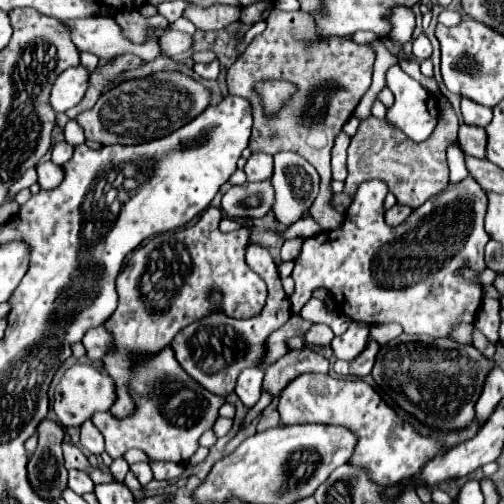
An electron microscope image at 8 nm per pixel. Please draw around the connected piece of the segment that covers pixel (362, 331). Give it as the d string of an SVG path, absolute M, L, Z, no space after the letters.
M352 322L350 328L342 334L342 336L336 336L332 340L332 350L334 350L334 356L340 358L340 360L354 360L368 344L368 324L358 324L358 322Z

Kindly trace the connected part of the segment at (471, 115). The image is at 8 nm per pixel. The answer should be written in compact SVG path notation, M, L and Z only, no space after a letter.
M462 98L460 110L462 110L464 122L472 124L472 126L488 126L488 122L492 120L492 110L472 102L470 98Z

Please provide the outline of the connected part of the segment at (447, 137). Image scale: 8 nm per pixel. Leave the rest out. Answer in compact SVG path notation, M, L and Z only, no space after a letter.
M446 98L440 102L440 110L442 116L434 134L420 144L406 138L400 130L390 128L386 120L376 120L374 116L362 120L348 148L348 178L346 178L344 192L354 196L360 182L378 178L388 184L390 192L398 198L398 204L406 204L410 208L418 208L428 198L442 192L449 183L446 148L456 138L458 118Z

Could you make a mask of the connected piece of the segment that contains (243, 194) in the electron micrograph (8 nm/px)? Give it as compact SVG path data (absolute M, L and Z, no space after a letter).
M246 182L242 186L232 186L222 196L222 212L228 218L262 218L268 210L272 210L274 190L272 184L266 182Z

